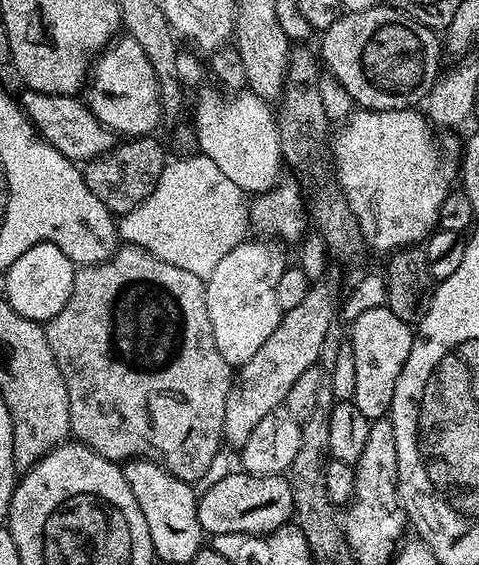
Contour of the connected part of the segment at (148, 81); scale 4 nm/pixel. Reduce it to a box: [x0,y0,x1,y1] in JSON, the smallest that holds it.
[87,35,163,139]

